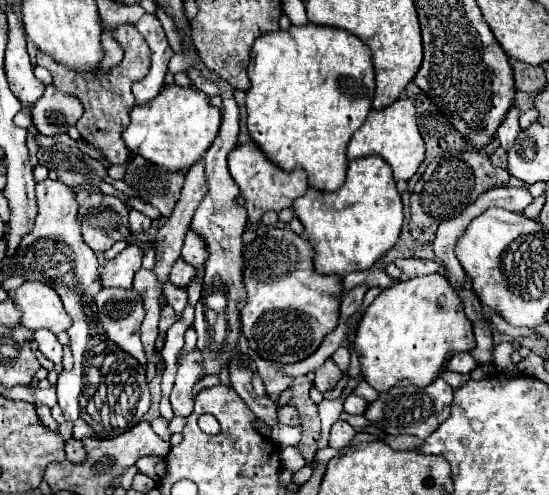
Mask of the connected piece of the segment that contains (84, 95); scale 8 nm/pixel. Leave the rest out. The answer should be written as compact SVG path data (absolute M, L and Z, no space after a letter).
M130 23L114 27L112 37L124 49L124 59L122 59L120 65L116 65L108 73L100 71L100 67L96 67L94 73L76 73L74 69L64 69L64 65L56 65L56 61L52 61L52 57L48 57L48 53L38 53L36 63L46 67L52 73L53 85L56 89L78 97L80 103L84 105L84 115L76 123L82 139L92 143L100 151L104 151L106 159L110 163L118 165L118 163L126 163L126 159L130 157L130 151L122 141L122 131L130 123L128 111L136 105L130 87L132 87L134 81L140 81L148 73L148 69L150 69L150 49L148 49L144 37Z

